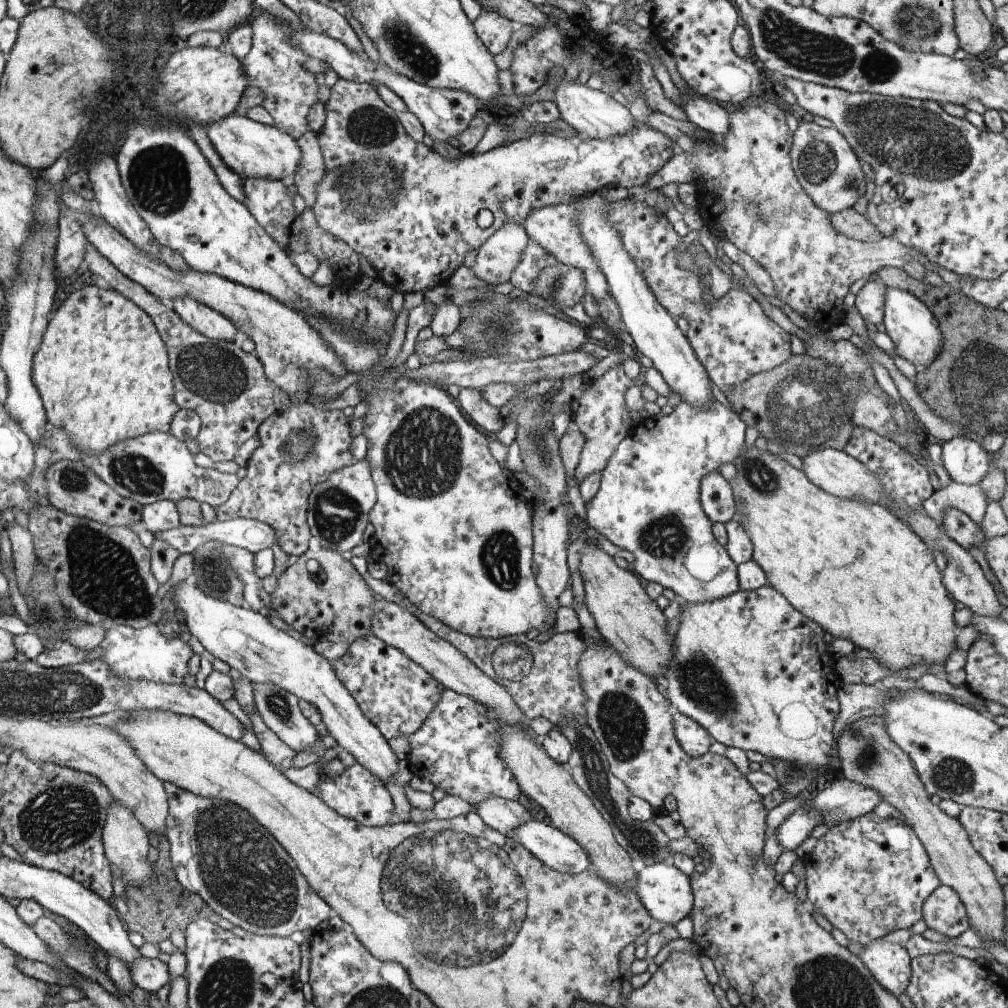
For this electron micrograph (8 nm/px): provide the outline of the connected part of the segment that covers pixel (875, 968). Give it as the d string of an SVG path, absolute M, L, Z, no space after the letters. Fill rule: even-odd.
M885 938L866 944L858 958L882 988L899 997L912 977L909 953L904 946Z

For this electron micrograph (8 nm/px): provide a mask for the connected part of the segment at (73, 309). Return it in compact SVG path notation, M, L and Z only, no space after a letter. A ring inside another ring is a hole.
M96 285L84 286L81 290L72 292L56 311L55 318L49 322L43 340L40 342L39 350L33 359L33 382L41 394L49 427L62 428L67 433L64 439L68 439L70 444L76 446L81 453L88 454L107 451L109 447L115 446L117 443L127 439L136 439L149 433L169 433L171 423L178 413L178 406L175 402L175 387L173 375L170 366L168 366L166 348L167 344L163 341L159 330L156 330L151 317L143 309L140 309L134 301L124 297L122 293L115 289L103 290Z

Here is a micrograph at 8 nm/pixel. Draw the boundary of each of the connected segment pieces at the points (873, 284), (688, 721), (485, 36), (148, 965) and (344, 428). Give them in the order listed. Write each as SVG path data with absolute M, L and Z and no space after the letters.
M876 277L867 280L858 295L855 296L855 307L864 321L874 325L883 323L885 314L887 287Z
M674 710L674 730L679 744L690 757L707 755L710 749L710 736L702 725L691 717Z
M490 9L483 10L476 18L475 28L479 40L492 54L498 55L506 50L516 25Z
M138 958L129 970L135 987L142 988L150 994L170 983L168 966L159 959Z
M301 399L294 405L282 406L259 428L260 446L252 452L247 465L247 476L236 486L235 492L228 501L216 507L215 521L228 521L239 517L255 519L268 524L277 534L277 542L282 551L293 559L304 555L309 550L309 540L312 537L311 528L307 522L307 509L310 507L310 497L314 489L328 476L342 468L352 465L354 456L350 454L350 428L342 409L324 410Z

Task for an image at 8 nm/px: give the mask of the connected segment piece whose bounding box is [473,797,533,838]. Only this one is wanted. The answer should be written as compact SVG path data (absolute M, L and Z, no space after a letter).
M491 797L473 810L489 828L508 838L512 838L513 833L521 825L533 819L530 812L520 802L510 801L503 797Z

